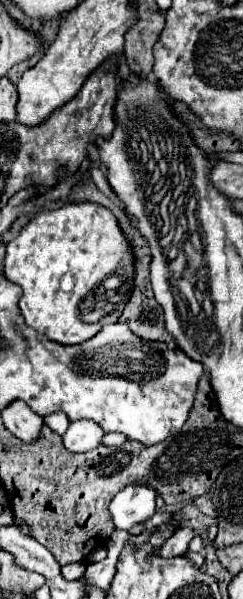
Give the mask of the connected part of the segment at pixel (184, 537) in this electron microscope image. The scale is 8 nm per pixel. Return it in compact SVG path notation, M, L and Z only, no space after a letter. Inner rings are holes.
M190 527L178 529L178 531L164 543L164 547L160 549L160 555L162 555L162 557L176 557L176 555L186 553L186 551L188 551L188 543L190 543L194 537L196 537L194 529L190 529Z

